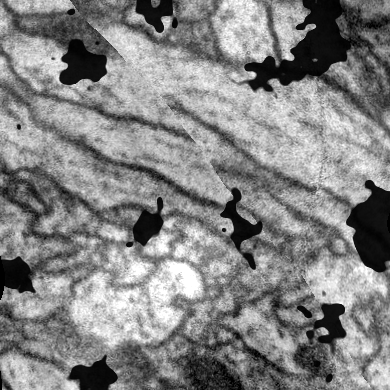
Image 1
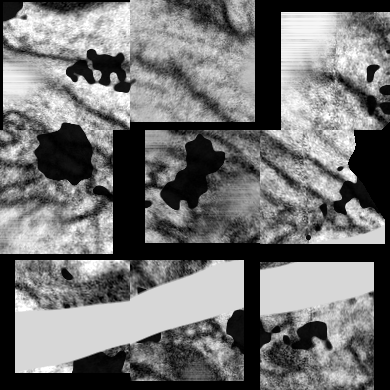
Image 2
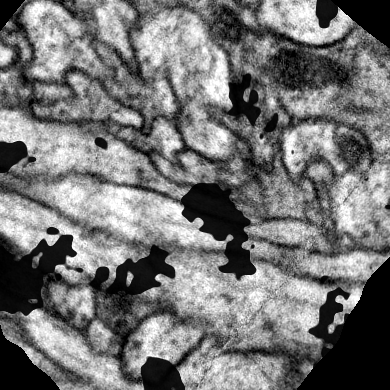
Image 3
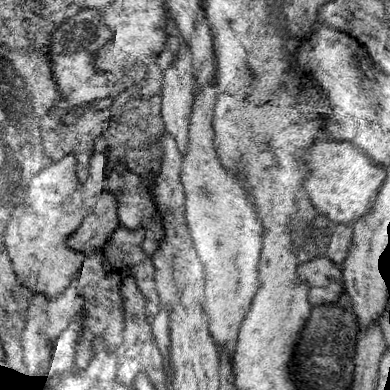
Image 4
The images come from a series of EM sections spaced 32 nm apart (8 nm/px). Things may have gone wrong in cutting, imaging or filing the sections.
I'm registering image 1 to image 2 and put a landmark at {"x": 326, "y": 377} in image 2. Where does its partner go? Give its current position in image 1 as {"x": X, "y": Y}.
{"x": 354, "y": 383}

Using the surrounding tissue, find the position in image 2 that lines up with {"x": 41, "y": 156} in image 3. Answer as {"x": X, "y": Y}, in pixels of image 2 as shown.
{"x": 38, "y": 91}

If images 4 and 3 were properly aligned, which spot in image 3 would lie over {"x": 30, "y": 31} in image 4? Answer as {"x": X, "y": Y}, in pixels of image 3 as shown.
{"x": 367, "y": 113}

